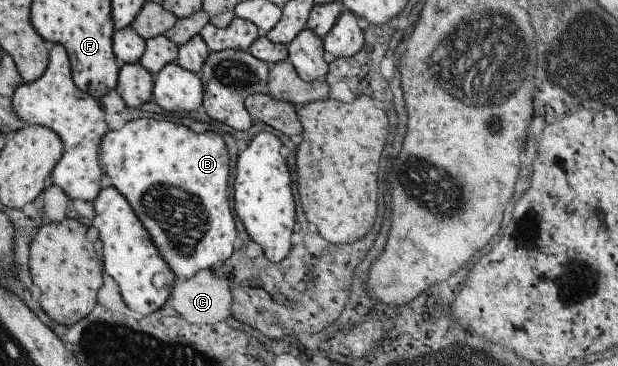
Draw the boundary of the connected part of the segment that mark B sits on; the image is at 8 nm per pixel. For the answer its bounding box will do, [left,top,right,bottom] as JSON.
[100,117,237,279]

